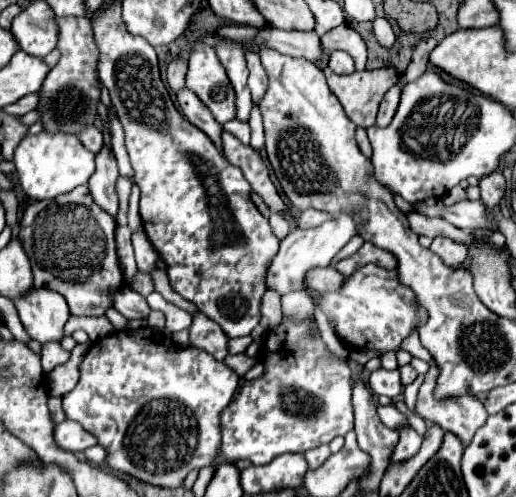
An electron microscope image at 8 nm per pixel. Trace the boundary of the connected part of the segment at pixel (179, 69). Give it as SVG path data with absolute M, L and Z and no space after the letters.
M175 56L167 66L167 80L175 92L185 86L185 72L187 72L187 60L181 56Z

